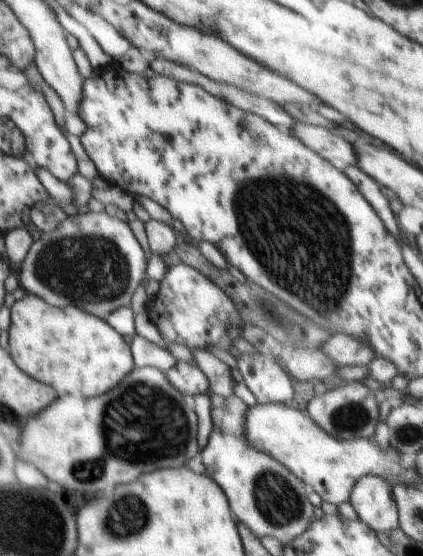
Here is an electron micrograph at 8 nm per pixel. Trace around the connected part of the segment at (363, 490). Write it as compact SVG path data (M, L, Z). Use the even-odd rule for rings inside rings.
M367 474L354 483L349 503L358 518L374 532L387 533L399 526L392 483L388 479Z

